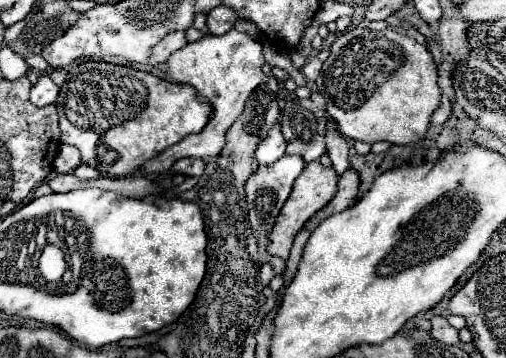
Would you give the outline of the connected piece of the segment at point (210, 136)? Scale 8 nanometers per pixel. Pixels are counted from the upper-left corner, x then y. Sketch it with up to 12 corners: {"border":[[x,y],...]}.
{"border":[[207,34],[167,60],[173,82],[213,104],[197,136],[147,160],[165,174],[185,156],[219,156],[245,100],[267,82],[263,46]]}

